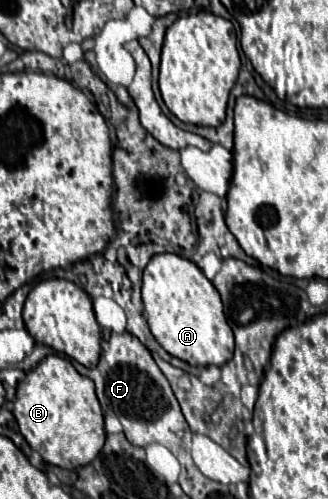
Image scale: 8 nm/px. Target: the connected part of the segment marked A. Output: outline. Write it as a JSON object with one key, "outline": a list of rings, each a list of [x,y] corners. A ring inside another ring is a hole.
{"outline":[[[156,254],[142,274],[142,304],[158,344],[190,366],[222,366],[232,358],[234,334],[226,322],[222,300],[212,282],[192,262],[176,254]]]}

